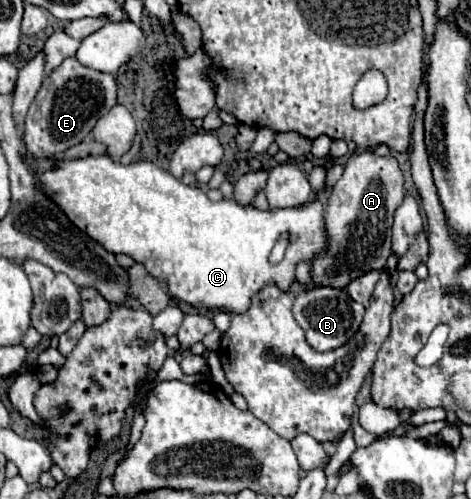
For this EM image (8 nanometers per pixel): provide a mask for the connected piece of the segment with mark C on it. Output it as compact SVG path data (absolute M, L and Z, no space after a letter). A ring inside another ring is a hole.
M87 156L83 160L67 160L67 164L59 164L59 168L51 168L51 164L55 164L53 160L35 160L35 166L37 168L43 168L43 174L37 174L39 176L39 186L43 188L43 192L47 192L47 196L51 196L61 208L63 212L67 212L67 218L81 230L85 232L87 236L91 236L95 242L99 242L107 252L113 252L113 254L127 254L131 256L135 262L143 264L145 270L167 284L167 294L179 302L185 302L201 312L213 312L213 310L225 310L225 312L231 312L231 314L243 314L249 310L251 306L251 298L261 292L265 286L269 284L275 284L281 292L289 292L295 284L297 284L297 278L295 278L295 266L301 262L301 264L311 264L315 258L319 258L321 254L327 252L327 232L325 232L325 206L319 202L319 200L309 200L301 206L295 206L295 208L275 208L275 210L259 210L255 208L253 204L247 204L247 206L241 206L239 202L235 200L209 200L207 194L197 186L197 184L183 184L179 178L171 176L167 170L155 166L153 162L135 162L135 164L129 164L129 166L123 166L119 162L113 162L109 156ZM281 234L287 234L289 236L289 246L285 250L285 256L279 264L271 264L269 262L269 254L275 246L275 242L281 238Z

